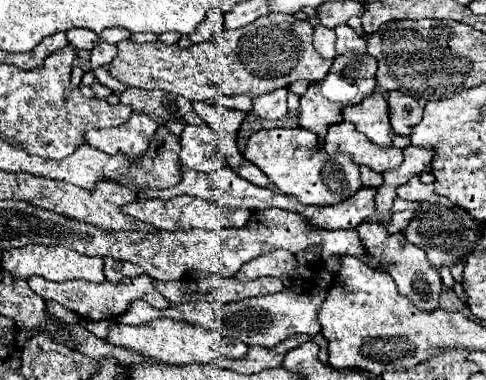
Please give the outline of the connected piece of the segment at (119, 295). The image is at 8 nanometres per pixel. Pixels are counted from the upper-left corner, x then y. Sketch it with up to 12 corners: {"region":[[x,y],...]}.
{"region":[[147,274],[123,282],[47,282],[31,290],[83,320],[117,318],[141,298],[167,308]]}

